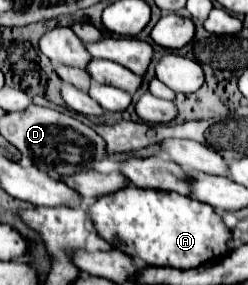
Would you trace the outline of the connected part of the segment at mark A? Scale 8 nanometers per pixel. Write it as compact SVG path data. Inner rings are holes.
M128 185L126 189L114 195L104 195L90 205L90 217L102 239L152 267L194 269L212 259L226 257L230 251L232 231L224 225L222 217L210 205L170 191Z

